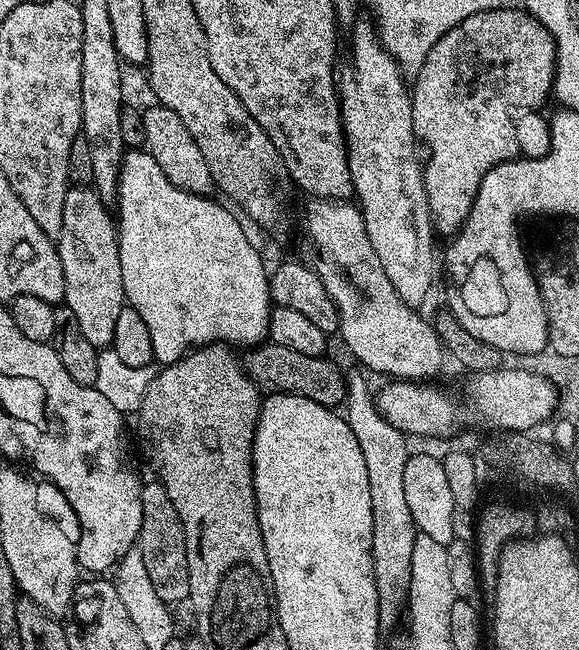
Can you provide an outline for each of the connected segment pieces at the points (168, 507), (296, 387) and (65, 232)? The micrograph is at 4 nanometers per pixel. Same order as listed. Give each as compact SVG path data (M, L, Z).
M145 479L140 485L142 526L138 550L142 554L146 574L158 598L162 598L162 602L169 606L180 603L183 605L190 594L190 570L186 562L186 534L182 518L178 518L178 510L174 510L174 502L170 502L170 494L166 494L159 479L151 479Z
M261 343L242 356L245 374L254 381L256 387L264 394L282 394L283 396L301 396L310 398L310 402L318 402L322 406L335 409L346 400L344 376L334 361L327 355L310 357L290 350L287 346Z
M69 187L66 202L62 202L62 234L54 240L62 262L62 274L66 278L63 303L74 310L83 336L98 350L111 345L118 314L126 305L118 224L110 208L108 213L108 208L95 188Z

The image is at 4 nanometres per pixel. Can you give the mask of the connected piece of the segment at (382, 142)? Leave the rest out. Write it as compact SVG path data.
M360 18L351 25L350 31L352 57L348 60L348 69L339 73L338 95L354 200L364 216L370 246L374 246L374 254L378 254L378 262L382 262L382 270L386 270L386 278L390 278L390 286L394 286L402 302L419 309L420 303L432 292L432 275L438 272L438 256L432 253L434 229L430 206L426 202L422 156L416 153L418 141L412 125L412 94L396 59L380 45L375 23Z

